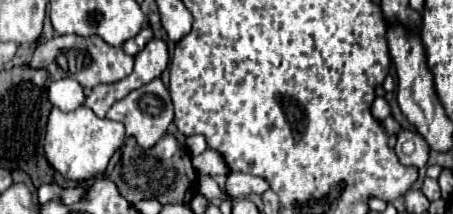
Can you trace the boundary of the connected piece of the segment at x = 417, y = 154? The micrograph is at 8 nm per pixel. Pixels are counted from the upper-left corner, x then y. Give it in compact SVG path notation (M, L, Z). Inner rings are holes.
M404 127L396 129L396 155L402 159L404 165L424 167L428 161L428 143L422 139L420 133L408 131Z

